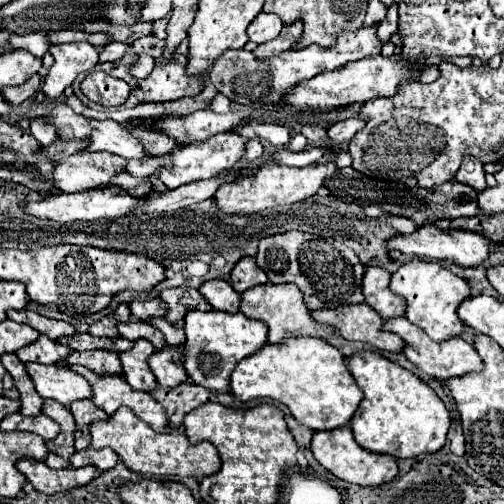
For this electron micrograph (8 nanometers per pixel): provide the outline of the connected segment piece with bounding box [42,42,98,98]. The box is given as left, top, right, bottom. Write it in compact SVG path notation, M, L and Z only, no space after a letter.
M88 42L56 44L50 46L50 54L56 62L50 68L42 86L42 92L50 98L58 98L64 92L64 88L74 82L78 74L88 72L98 64L98 52Z

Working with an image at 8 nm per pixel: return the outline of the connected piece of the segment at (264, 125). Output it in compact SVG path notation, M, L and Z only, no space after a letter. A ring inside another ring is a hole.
M248 122L248 124L244 124L236 130L244 138L260 136L260 138L266 138L270 144L276 144L276 146L286 146L290 142L288 128L280 126L280 124L274 124L274 122Z

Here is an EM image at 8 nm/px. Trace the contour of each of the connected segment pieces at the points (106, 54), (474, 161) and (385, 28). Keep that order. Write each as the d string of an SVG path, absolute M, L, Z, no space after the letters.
M110 42L102 52L100 52L100 62L116 62L120 60L124 54L132 52L130 44L124 42Z
M468 156L468 158L464 158L464 162L462 162L460 170L456 172L454 180L464 182L464 184L472 186L474 190L484 190L484 188L486 188L484 174L486 174L486 172L484 172L484 164L482 164L478 158Z
M392 4L392 6L388 8L386 18L384 18L384 20L380 22L380 26L378 26L378 38L380 38L382 42L386 42L386 40L390 40L390 36L392 36L396 30L398 30L398 6Z

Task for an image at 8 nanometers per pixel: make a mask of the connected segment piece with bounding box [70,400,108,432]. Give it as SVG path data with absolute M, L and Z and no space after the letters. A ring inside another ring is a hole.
M76 400L76 402L70 404L70 410L72 410L74 418L76 418L76 428L80 432L84 432L90 422L94 422L94 420L106 420L106 416L108 416L104 410L100 410L98 406L94 406L92 400Z

